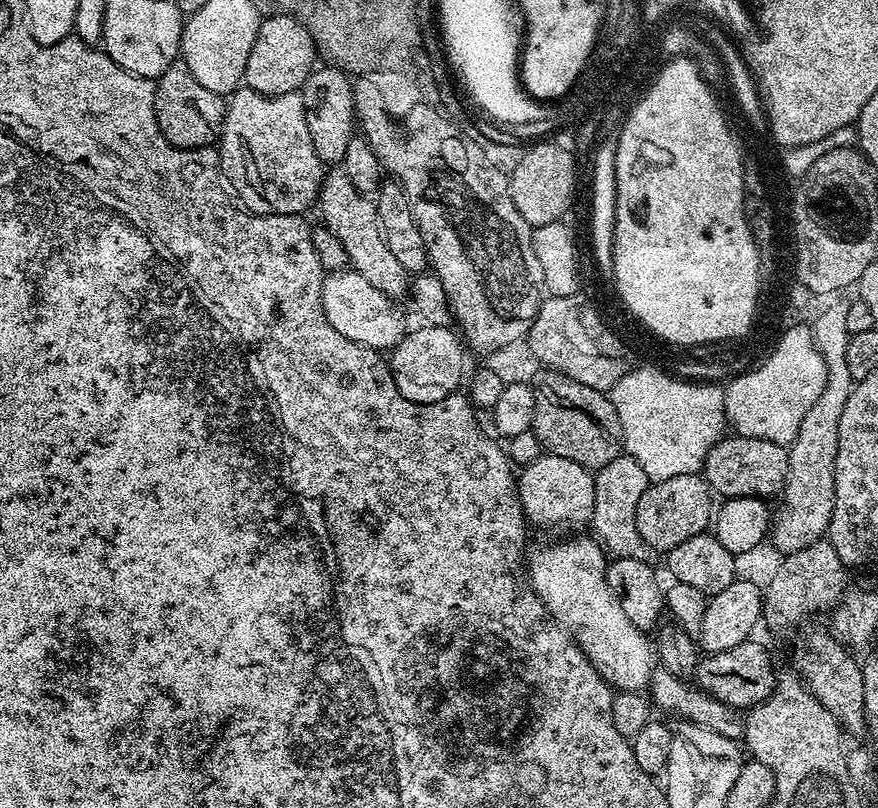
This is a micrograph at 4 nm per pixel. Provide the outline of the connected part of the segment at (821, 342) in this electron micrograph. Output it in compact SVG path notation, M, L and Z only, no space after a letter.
M832 304L824 308L810 324L812 337L824 359L826 366L826 386L822 394L818 394L818 402L810 406L806 418L802 418L802 426L798 426L798 434L788 450L788 482L782 489L784 505L780 513L770 520L770 544L780 554L797 552L821 539L830 526L830 518L834 514L834 458L838 454L838 422L842 418L842 410L850 398L854 382L850 378L850 369L846 367L846 346L848 331L846 330L846 310L848 304Z

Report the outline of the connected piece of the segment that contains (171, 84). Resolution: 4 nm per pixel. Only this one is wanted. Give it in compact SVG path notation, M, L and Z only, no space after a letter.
M183 62L171 64L155 81L156 97L154 98L154 110L156 121L162 130L162 134L175 148L206 148L215 145L224 131L224 114L226 111L226 100L223 95L214 90L206 90L194 74L190 74L190 66Z

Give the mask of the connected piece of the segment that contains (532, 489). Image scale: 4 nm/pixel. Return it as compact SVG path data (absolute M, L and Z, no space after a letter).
M544 454L532 464L523 465L518 472L518 491L527 523L540 528L585 527L594 514L595 481L591 471L578 462L570 462L570 458Z

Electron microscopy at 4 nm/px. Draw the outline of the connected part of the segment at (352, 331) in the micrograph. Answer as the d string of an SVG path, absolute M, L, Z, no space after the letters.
M351 270L327 273L322 286L322 304L330 326L342 334L342 338L350 338L354 342L364 344L367 348L392 350L406 335L404 320L395 308L393 297L382 294L362 274Z

